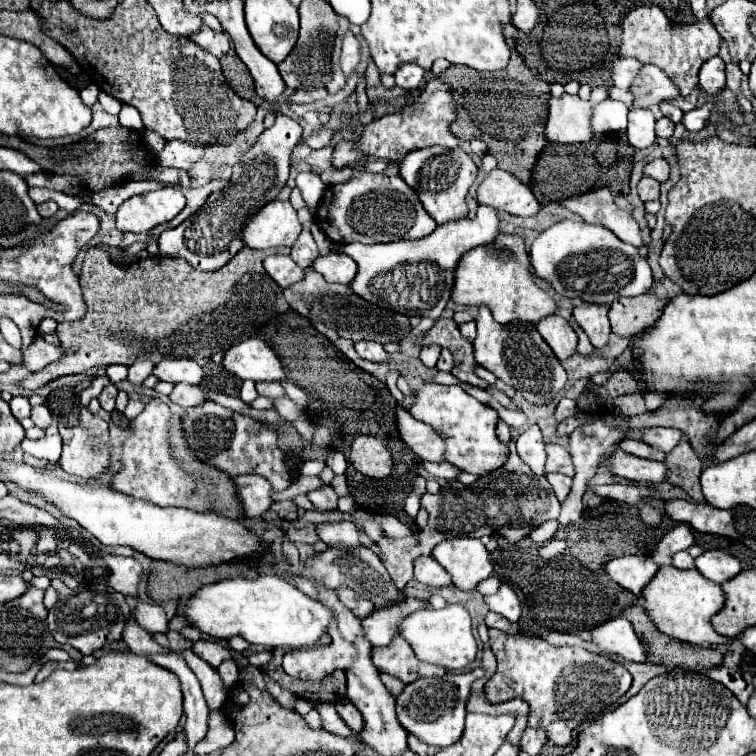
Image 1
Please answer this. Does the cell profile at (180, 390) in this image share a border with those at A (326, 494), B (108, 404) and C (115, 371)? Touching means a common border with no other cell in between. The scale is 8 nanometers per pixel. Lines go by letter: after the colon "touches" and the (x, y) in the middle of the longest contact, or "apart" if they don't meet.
A: apart
B: apart
C: apart

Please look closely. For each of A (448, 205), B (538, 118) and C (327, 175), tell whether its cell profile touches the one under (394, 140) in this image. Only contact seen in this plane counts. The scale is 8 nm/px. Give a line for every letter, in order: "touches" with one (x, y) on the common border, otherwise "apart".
A: touches (430, 146)
B: touches (445, 82)
C: touches (339, 168)

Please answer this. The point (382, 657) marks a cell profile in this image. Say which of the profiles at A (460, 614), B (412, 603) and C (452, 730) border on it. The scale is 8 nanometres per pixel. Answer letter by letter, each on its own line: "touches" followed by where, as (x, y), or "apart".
A: touches (417, 657)
B: touches (387, 643)
C: touches (426, 677)

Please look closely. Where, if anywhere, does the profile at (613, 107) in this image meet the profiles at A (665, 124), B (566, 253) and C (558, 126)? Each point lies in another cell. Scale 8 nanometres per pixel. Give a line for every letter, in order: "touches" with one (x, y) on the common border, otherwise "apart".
A: apart
B: apart
C: touches (589, 120)

